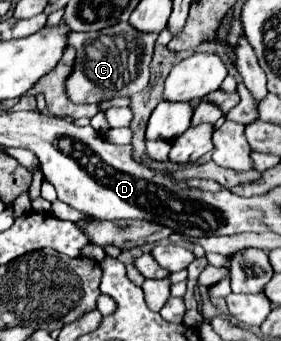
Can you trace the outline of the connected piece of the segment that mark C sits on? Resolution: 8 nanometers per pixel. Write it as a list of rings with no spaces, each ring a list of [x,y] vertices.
[[[128,22],[122,24],[114,24],[110,28],[104,28],[100,32],[94,34],[84,34],[84,32],[70,32],[68,36],[68,44],[76,48],[76,62],[72,68],[72,74],[66,78],[66,96],[72,102],[78,104],[96,104],[100,100],[108,100],[108,98],[116,98],[116,96],[132,96],[140,90],[146,88],[148,78],[150,78],[150,70],[148,64],[152,60],[152,50],[154,50],[154,34],[142,34],[138,30],[134,30]]]

